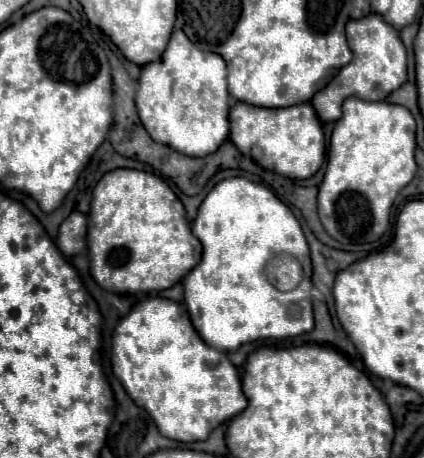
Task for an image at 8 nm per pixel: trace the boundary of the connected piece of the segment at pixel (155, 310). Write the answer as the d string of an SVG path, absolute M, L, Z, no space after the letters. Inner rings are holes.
M150 295L117 324L111 364L127 394L151 414L159 432L171 440L205 440L213 428L247 406L239 372L227 354L207 346L195 332L187 308L169 298Z

